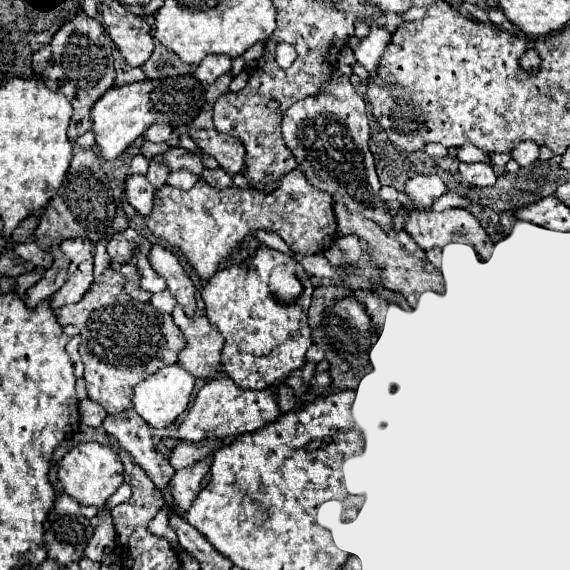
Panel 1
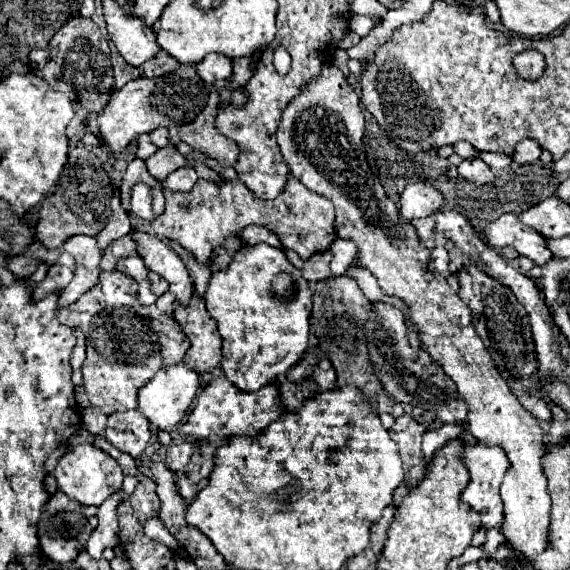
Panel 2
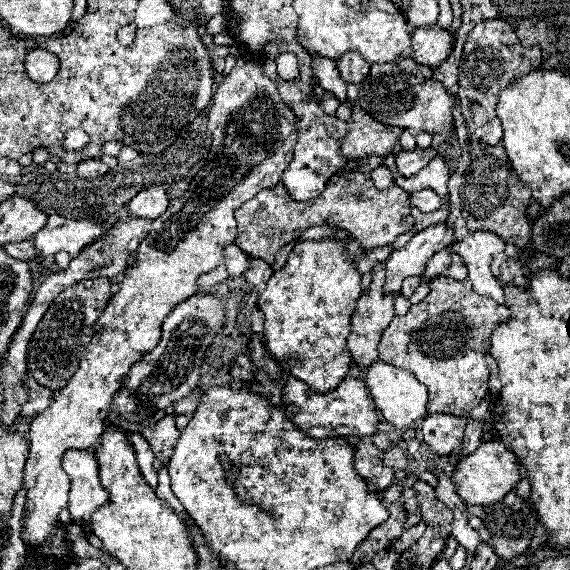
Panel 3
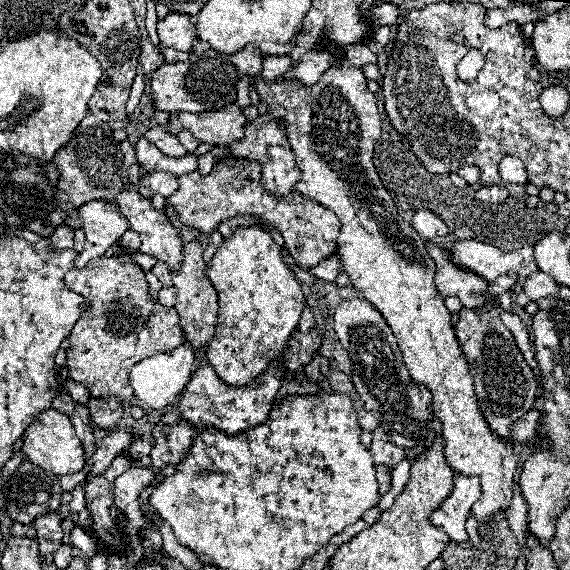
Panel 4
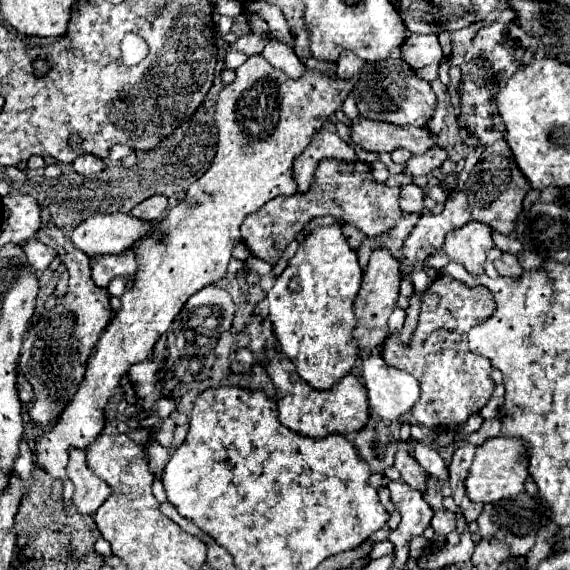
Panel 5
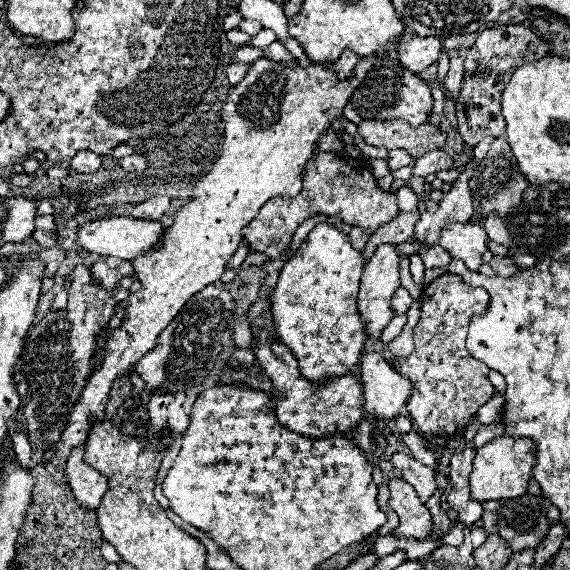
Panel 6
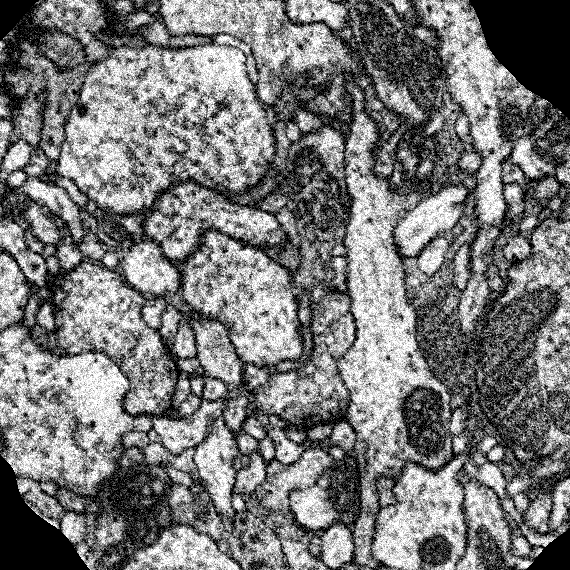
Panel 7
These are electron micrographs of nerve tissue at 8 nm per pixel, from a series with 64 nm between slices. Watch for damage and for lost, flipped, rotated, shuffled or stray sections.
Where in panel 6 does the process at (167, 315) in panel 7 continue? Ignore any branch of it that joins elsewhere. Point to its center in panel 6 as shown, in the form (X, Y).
(394, 330)

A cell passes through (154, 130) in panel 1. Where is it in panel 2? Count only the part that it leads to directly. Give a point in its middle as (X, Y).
(160, 138)

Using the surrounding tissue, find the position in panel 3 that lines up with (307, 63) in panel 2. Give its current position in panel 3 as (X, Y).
(262, 63)

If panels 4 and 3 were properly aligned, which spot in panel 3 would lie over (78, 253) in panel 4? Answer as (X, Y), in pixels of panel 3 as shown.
(493, 281)

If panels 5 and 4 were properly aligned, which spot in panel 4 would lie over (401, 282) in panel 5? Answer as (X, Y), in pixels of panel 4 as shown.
(169, 267)

